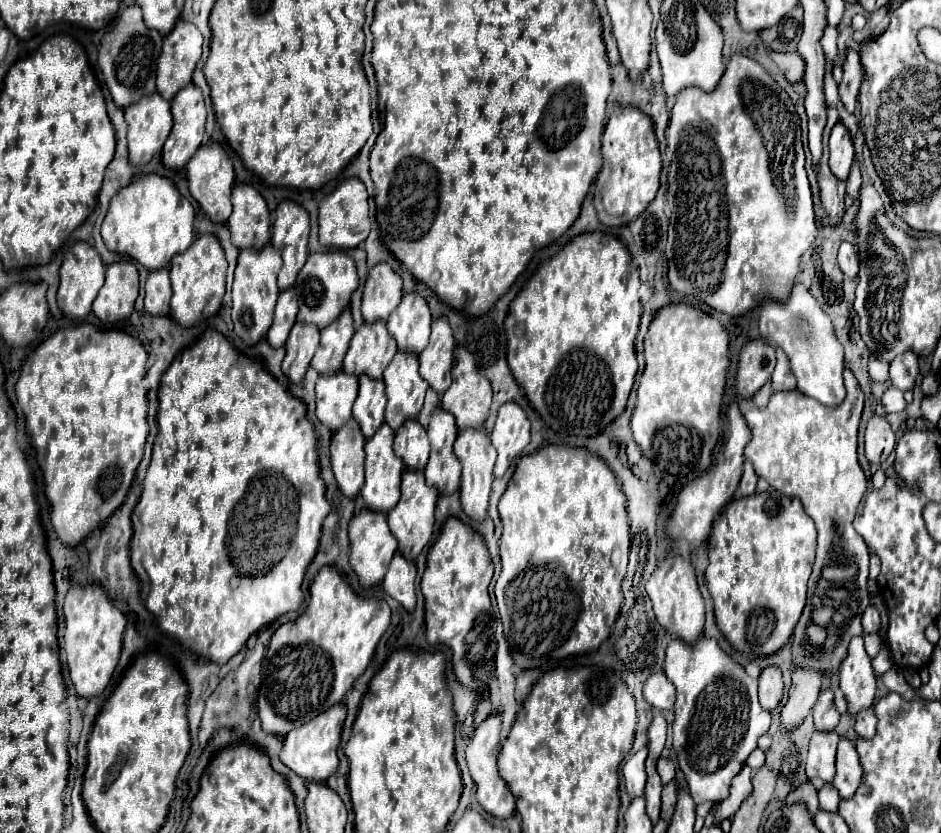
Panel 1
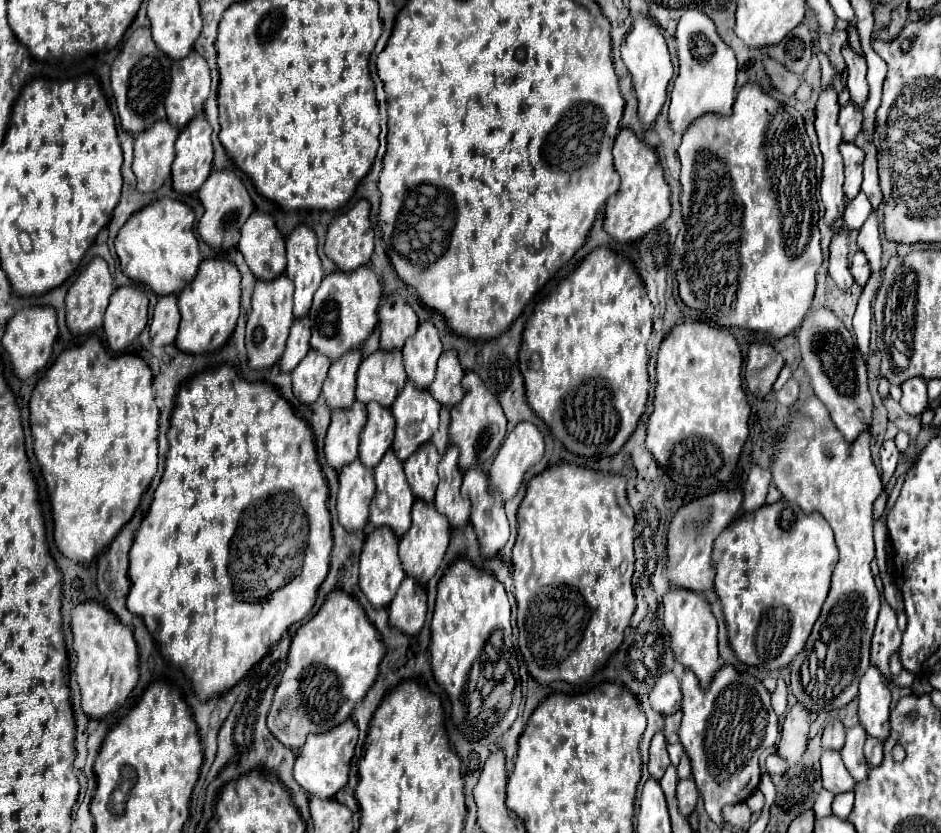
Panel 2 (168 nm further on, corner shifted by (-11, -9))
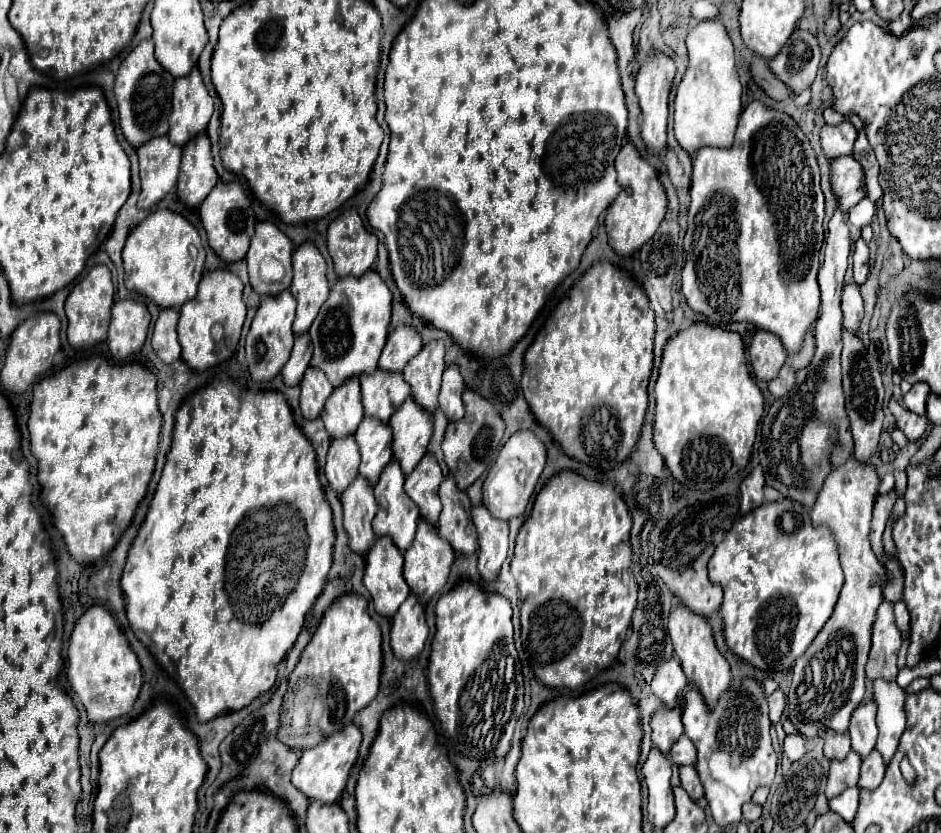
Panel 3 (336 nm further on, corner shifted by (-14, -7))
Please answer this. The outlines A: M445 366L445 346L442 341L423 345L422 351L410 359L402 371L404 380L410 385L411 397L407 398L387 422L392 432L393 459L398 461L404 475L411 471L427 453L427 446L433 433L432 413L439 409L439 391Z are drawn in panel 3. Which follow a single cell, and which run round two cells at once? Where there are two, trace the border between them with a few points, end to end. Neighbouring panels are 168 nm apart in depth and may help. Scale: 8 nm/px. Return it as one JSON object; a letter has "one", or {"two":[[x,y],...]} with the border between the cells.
{"A":{"two":[[410,397],[421,407],[431,413]]}}

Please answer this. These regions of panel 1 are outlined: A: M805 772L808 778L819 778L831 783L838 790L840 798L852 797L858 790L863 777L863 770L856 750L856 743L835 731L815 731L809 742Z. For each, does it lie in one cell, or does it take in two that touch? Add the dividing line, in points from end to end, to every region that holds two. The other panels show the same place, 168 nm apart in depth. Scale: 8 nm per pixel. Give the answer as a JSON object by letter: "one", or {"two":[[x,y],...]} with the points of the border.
{"A":{"two":[[841,737],[836,745],[835,772],[831,782]]}}

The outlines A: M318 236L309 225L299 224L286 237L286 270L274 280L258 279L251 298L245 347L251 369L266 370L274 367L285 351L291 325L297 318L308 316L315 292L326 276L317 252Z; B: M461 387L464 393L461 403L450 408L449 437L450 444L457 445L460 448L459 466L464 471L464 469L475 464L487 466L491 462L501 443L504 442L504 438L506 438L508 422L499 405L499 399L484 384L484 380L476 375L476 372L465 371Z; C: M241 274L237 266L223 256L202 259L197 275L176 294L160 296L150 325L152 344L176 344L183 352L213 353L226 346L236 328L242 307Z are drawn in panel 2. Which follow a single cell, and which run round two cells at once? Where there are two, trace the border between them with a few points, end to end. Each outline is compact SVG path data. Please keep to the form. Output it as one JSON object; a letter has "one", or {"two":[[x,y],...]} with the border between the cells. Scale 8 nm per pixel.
{"A":{"two":[[284,274],[293,284],[291,310],[296,318]]},"B":"one","C":{"two":[[177,295],[180,320],[174,343]]}}

